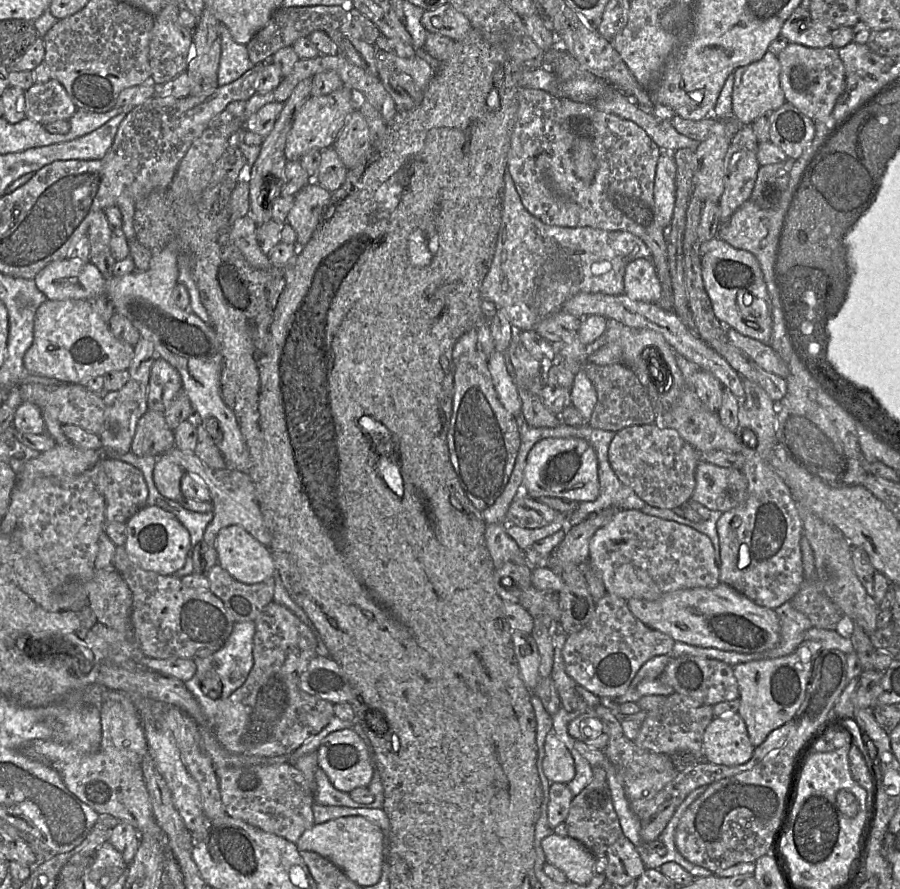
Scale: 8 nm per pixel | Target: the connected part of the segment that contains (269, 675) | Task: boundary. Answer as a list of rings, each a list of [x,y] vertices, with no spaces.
[[[272,601],[254,620],[253,667],[242,686],[224,699],[212,723],[221,746],[232,754],[289,754],[321,732],[334,717],[334,704],[300,688],[300,675],[318,655],[313,631],[287,607]]]

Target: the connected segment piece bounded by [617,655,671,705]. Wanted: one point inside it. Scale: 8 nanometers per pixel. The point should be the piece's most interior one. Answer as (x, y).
(644, 683)

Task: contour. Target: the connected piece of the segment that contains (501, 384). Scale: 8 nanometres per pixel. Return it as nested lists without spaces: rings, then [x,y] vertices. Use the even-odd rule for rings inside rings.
[[[494,350],[487,363],[500,402],[513,416],[520,415],[521,400],[518,387],[514,377],[507,371],[504,354]]]

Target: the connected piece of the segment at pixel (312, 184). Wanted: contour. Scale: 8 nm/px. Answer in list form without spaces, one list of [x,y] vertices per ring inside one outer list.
[[[310,180],[293,197],[293,206],[287,215],[287,222],[296,232],[299,248],[304,247],[311,239],[330,197],[331,193],[314,180]]]

